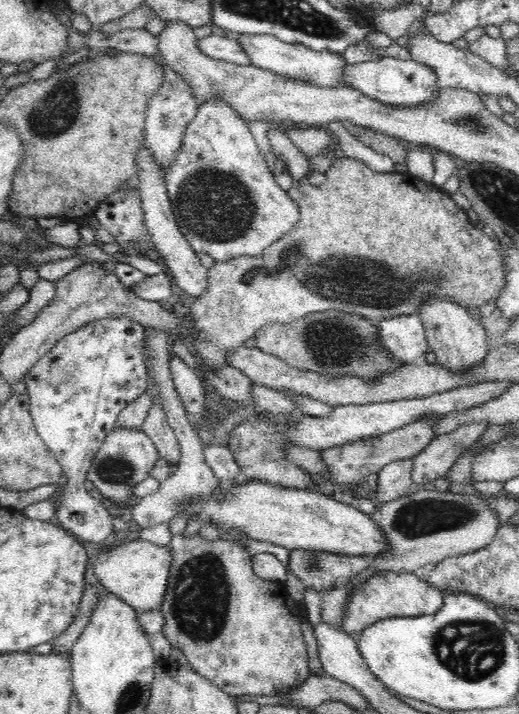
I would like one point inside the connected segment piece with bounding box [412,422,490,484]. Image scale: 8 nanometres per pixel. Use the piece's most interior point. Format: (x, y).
(432, 464)

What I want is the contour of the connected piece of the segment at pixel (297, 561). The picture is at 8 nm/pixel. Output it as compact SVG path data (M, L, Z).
M296 548L291 550L289 554L290 574L295 575L302 583L305 590L314 588L319 594L327 591L330 587L340 587L348 584L350 580L354 580L354 576L358 576L368 565L370 561L366 555L342 555L334 552L324 552L320 550L302 550Z

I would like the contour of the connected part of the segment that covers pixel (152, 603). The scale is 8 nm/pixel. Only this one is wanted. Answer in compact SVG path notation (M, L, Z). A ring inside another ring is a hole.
M138 538L127 543L118 543L116 547L98 554L93 563L93 571L96 579L107 592L115 594L136 612L141 613L158 609L162 604L168 586L172 559L168 546L152 544Z

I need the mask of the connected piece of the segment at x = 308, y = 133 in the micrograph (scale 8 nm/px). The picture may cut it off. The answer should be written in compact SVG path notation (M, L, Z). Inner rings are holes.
M289 126L285 134L307 157L316 158L324 152L330 152L335 142L335 138L330 136L328 130L320 126L304 126L304 129L301 127L298 129L298 126Z

